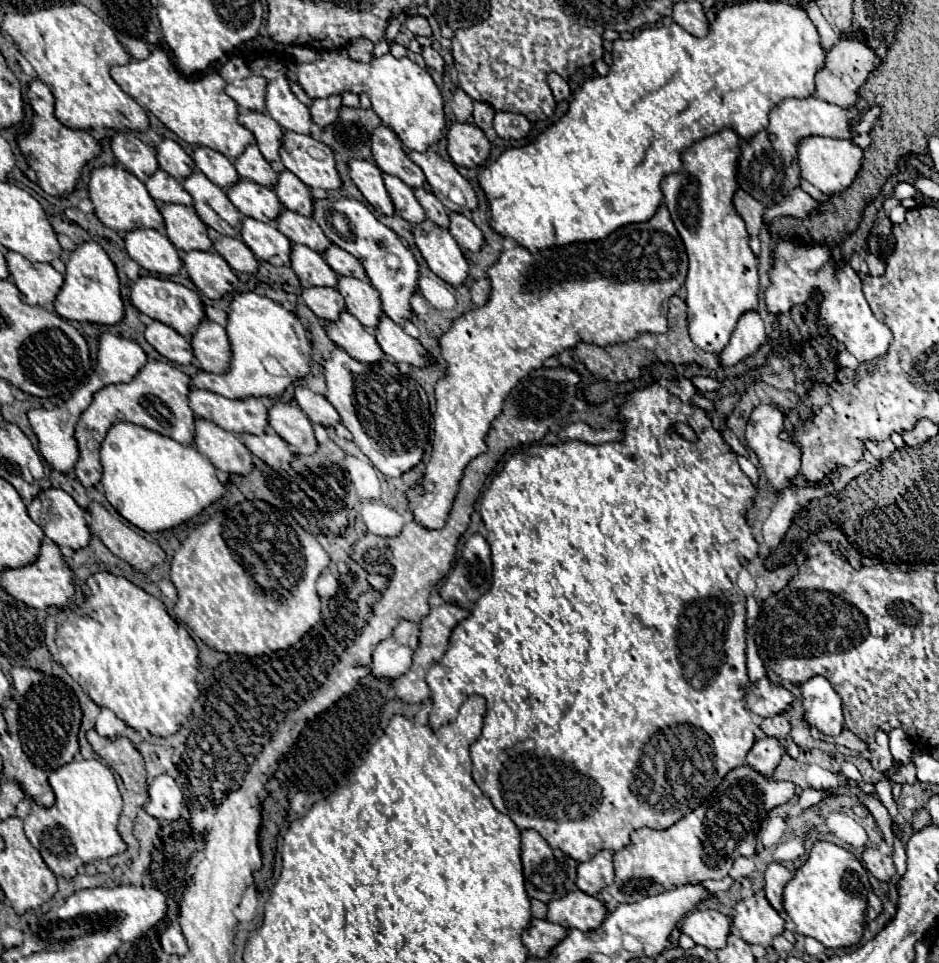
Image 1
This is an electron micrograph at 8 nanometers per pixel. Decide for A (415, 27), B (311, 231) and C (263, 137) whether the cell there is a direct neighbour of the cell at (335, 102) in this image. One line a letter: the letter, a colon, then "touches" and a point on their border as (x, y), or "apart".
A: apart
B: apart
C: apart

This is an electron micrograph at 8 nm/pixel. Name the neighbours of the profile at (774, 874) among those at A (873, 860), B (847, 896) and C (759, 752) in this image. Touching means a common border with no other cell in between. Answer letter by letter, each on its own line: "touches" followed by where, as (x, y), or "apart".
A: apart
B: touches (782, 893)
C: apart

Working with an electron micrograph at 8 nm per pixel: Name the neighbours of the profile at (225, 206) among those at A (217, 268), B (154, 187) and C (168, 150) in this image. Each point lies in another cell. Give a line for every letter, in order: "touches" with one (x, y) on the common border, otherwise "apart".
A: apart
B: touches (188, 192)
C: touches (189, 175)

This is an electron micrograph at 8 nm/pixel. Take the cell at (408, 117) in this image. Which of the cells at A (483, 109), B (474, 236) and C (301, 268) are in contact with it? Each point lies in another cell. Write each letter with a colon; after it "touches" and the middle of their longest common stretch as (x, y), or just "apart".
A: apart
B: apart
C: apart

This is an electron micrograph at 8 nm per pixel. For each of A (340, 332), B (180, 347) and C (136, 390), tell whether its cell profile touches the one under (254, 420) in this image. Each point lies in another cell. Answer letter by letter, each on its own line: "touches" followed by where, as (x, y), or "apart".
A: apart
B: apart
C: touches (189, 404)

